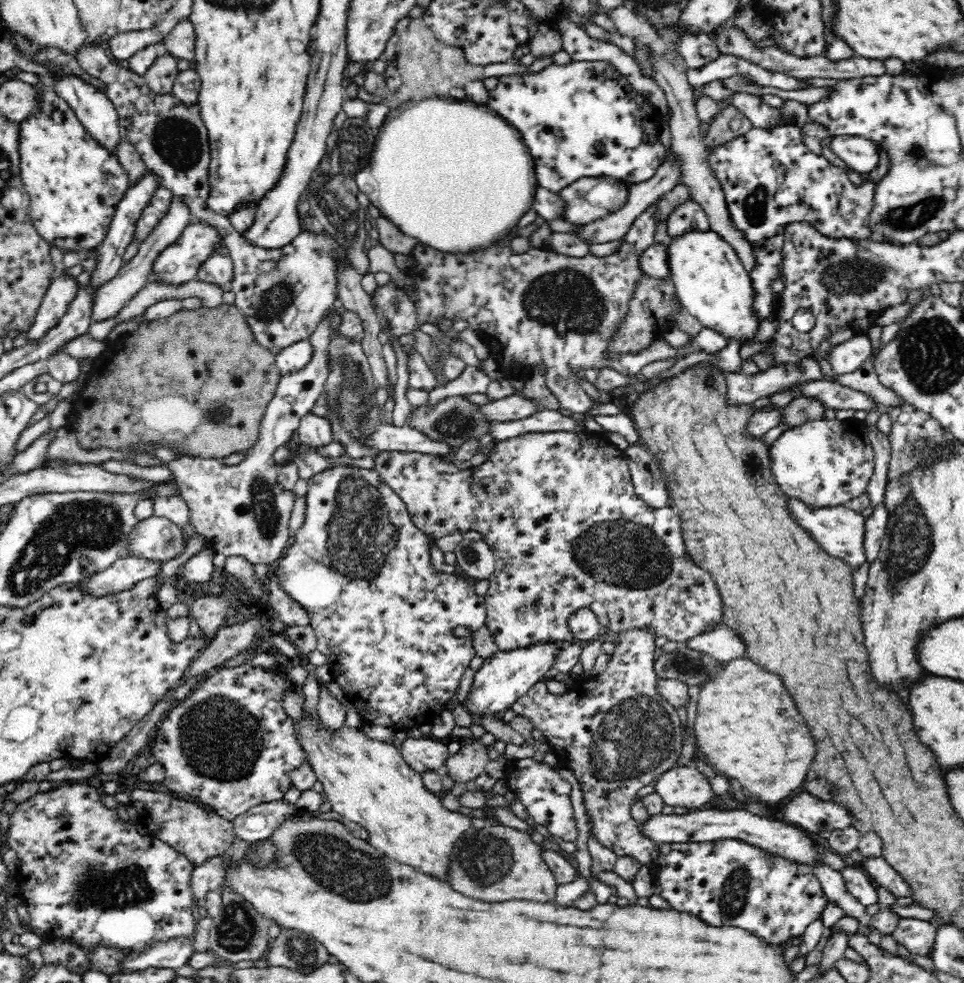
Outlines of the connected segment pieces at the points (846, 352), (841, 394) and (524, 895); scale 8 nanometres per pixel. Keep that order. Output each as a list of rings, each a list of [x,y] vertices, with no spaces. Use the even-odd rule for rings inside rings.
[[[868,336],[854,337],[834,346],[828,354],[828,362],[834,374],[852,374],[862,368],[872,354],[872,344]]]
[[[825,378],[786,385],[781,391],[794,394],[794,398],[797,399],[811,398],[812,400],[817,400],[821,402],[824,408],[832,408],[832,410],[836,411],[870,411],[876,404],[862,392],[852,390],[834,380],[826,380]]]
[[[492,825],[483,828],[470,827],[454,842],[452,854],[449,855],[445,878],[462,894],[472,898],[484,898],[484,902],[506,902],[520,899],[521,901],[548,902],[554,901],[558,884],[554,873],[542,858],[542,848],[532,841],[530,835],[510,826]]]

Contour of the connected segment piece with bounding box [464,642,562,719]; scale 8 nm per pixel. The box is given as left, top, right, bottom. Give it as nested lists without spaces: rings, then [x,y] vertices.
[[[544,642],[518,648],[516,650],[498,650],[485,658],[480,669],[473,674],[473,681],[464,702],[465,710],[482,719],[483,717],[500,717],[511,710],[513,704],[536,682],[544,679],[544,674],[553,666],[556,653],[560,650],[560,642]]]

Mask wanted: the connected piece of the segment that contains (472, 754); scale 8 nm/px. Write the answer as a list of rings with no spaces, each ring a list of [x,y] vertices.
[[[477,738],[472,743],[461,746],[461,751],[448,757],[446,770],[454,783],[471,786],[476,778],[485,772],[486,766],[491,762],[488,757],[486,745]]]

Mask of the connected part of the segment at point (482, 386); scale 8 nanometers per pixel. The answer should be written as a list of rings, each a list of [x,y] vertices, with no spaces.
[[[468,366],[456,380],[452,380],[444,386],[435,384],[429,390],[428,401],[435,403],[447,396],[472,396],[472,394],[485,394],[493,380],[478,367]]]

